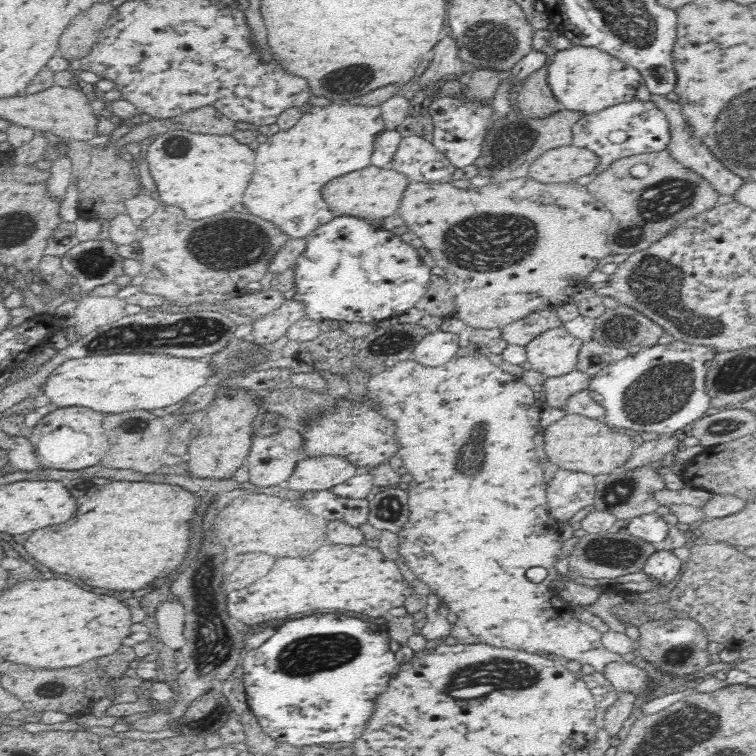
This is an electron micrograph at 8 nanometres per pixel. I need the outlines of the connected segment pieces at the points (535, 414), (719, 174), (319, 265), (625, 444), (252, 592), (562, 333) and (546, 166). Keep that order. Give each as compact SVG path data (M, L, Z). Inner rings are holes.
M485 350L479 352L461 352L450 359L446 364L436 367L427 367L412 359L399 360L392 364L390 368L372 375L367 385L369 395L381 402L385 414L394 423L396 429L396 439L400 445L400 450L396 457L402 459L403 466L407 468L407 473L412 474L417 486L409 489L409 509L410 514L406 524L402 524L400 532L396 532L396 552L399 562L404 562L414 573L415 578L426 584L430 592L437 596L447 610L456 614L456 621L450 624L449 636L456 638L457 644L489 644L494 648L510 648L529 652L534 655L554 654L565 659L578 660L582 664L590 664L595 671L604 673L606 666L614 662L622 661L622 655L612 652L602 643L603 632L598 631L594 626L578 619L570 614L570 603L562 600L554 590L554 581L559 579L556 571L556 562L562 556L563 542L558 541L560 528L559 521L550 516L548 504L546 504L546 478L540 468L540 458L538 458L538 448L534 447L534 434L540 430L539 417L542 412L541 404L536 400L534 392L530 386L518 376L507 373L494 365L487 357ZM533 566L543 566L548 571L546 580L540 583L532 583L526 577L526 570Z
M656 94L651 96L651 100L666 113L670 127L670 140L667 144L667 151L670 153L670 156L672 156L676 162L683 164L686 168L702 175L708 182L712 183L712 187L717 190L719 195L728 194L734 196L742 182L744 182L744 179L722 164L718 160L718 157L710 150L710 147L704 144L702 139L697 140L694 138L694 127L690 127L688 119L686 119L686 116L682 113L682 104L679 101L670 101L665 96L658 96Z
M355 216L334 217L328 224L317 226L304 238L306 248L296 259L293 268L293 300L305 306L305 315L313 320L339 320L341 322L366 322L376 324L390 319L394 321L406 310L414 308L426 294L431 267L425 265L418 249L402 241L399 232L384 229L381 225Z
M567 412L563 418L546 427L544 450L552 464L568 471L584 472L599 478L624 467L635 450L634 441L622 430L612 429L602 420Z
M365 544L358 546L324 546L324 548L320 548L318 552L308 554L308 556L302 556L302 558L280 558L280 560L276 560L276 562L274 562L274 570L272 570L268 576L256 580L256 584L250 584L250 586L246 586L246 588L242 588L242 590L234 590L234 592L228 594L228 612L230 612L231 617L234 616L236 620L240 620L240 622L244 622L244 624L248 624L248 626L264 624L264 622L274 622L274 620L284 620L284 618L296 616L296 614L310 616L310 614L306 614L306 612L316 612L316 614L318 614L318 612L358 612L358 614L366 614L366 616L372 616L372 618L376 619L377 617L387 617L387 612L390 608L404 606L404 601L408 596L411 596L413 592L413 589L410 589L402 579L402 575L400 575L400 571L398 572L396 563L384 557L378 549L370 548Z
M564 327L554 328L554 330L548 330L548 332L540 334L538 338L534 338L530 344L525 346L527 361L530 362L533 370L540 371L549 378L564 376L564 374L576 370L577 354L582 344L583 340L572 336Z
M561 146L537 156L527 170L527 176L544 184L575 182L580 176L592 174L598 157L579 146Z

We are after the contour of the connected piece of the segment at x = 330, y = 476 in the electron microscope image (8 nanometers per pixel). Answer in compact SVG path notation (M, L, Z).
M340 457L302 458L285 486L300 492L331 491L334 486L357 474L356 466Z

